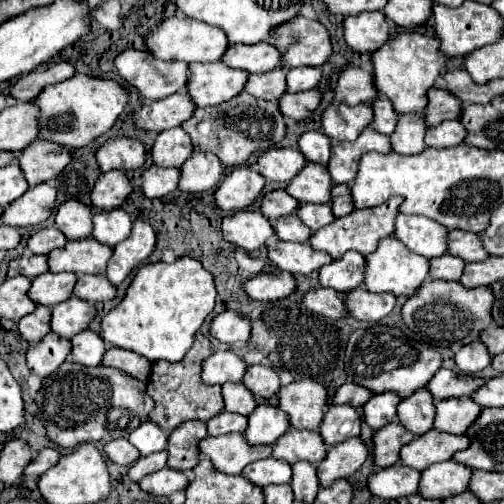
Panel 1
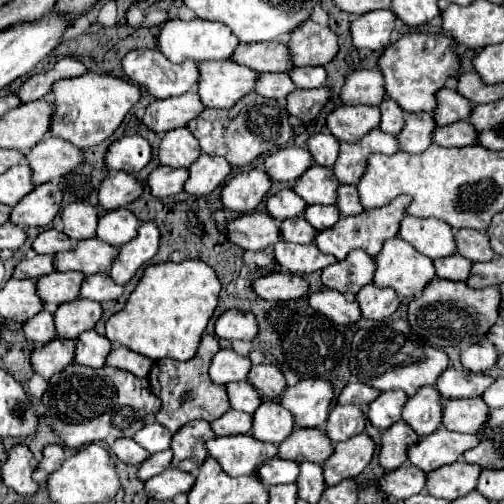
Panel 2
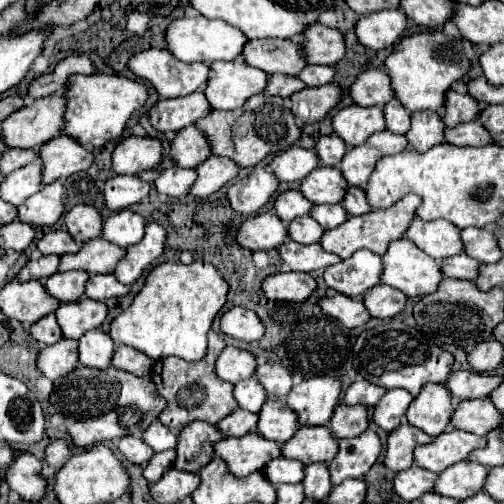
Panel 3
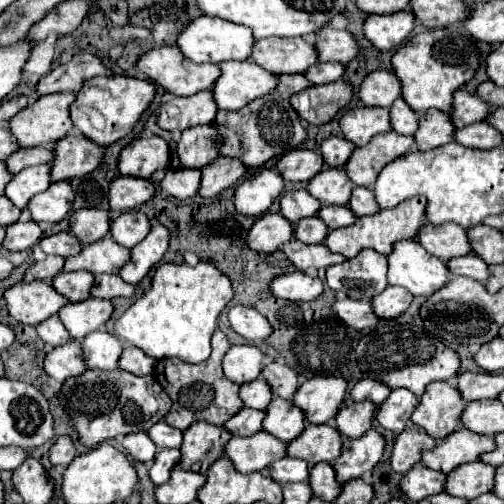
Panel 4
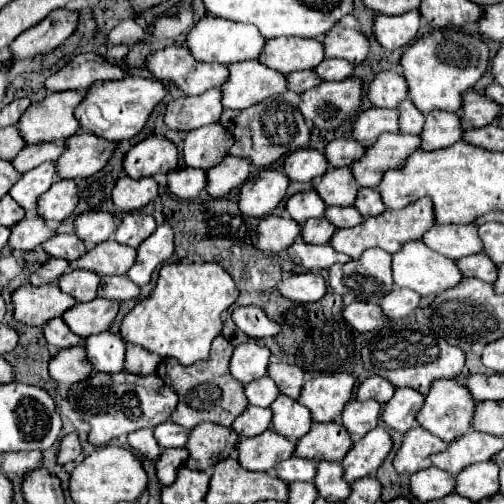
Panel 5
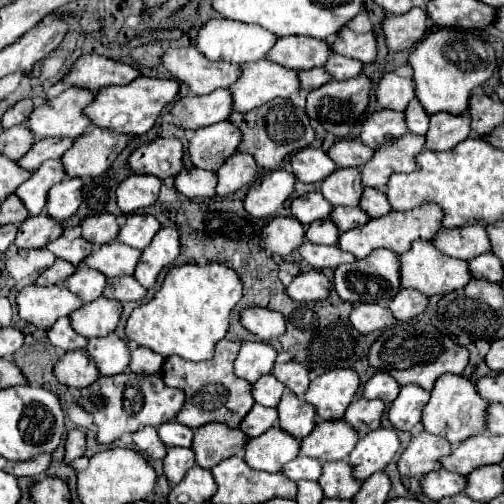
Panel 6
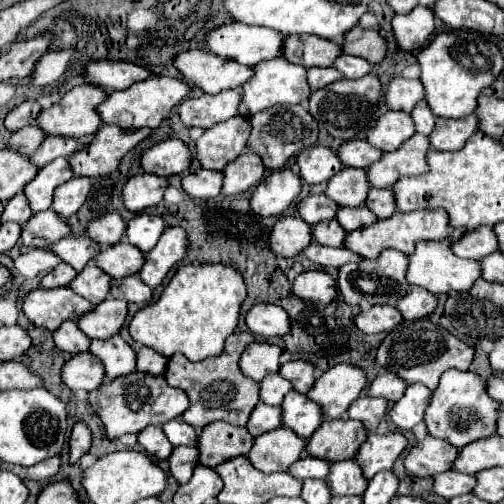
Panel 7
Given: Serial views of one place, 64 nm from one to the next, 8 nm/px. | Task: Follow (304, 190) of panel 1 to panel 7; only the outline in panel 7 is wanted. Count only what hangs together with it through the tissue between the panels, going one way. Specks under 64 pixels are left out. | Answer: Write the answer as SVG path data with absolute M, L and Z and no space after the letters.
M344 168L326 188L326 194L340 206L362 206L368 198L368 172L364 168Z

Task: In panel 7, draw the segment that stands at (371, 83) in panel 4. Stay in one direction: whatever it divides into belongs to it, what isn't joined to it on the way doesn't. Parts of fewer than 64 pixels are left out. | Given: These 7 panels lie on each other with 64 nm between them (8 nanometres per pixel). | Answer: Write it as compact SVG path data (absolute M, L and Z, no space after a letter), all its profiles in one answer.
M396 76L386 90L386 104L390 110L402 110L412 112L412 106L416 106L420 100L424 100L424 86L420 80L406 80Z

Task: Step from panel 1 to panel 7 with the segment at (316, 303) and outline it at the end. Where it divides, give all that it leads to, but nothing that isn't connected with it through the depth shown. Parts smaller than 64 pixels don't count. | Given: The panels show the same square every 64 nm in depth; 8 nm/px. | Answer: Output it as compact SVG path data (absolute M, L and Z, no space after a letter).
M372 306L356 316L356 326L364 334L378 334L394 330L402 320L404 318L400 316L400 310L396 310L394 306Z

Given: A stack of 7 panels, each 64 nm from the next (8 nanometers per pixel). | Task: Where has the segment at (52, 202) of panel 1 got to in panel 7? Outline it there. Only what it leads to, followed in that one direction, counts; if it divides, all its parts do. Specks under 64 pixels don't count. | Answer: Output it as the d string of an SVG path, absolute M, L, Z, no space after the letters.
M74 176L70 182L66 182L60 188L56 188L52 208L62 218L68 218L68 216L76 214L80 210L80 206L86 202L86 198L90 194L90 186L92 186L90 178Z

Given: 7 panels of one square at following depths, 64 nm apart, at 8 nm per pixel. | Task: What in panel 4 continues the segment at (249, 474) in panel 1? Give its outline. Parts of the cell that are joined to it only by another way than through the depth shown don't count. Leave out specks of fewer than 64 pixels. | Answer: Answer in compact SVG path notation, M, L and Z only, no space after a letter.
M282 458L270 466L270 474L276 482L304 482L310 476L310 464L298 458Z

